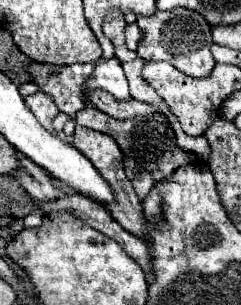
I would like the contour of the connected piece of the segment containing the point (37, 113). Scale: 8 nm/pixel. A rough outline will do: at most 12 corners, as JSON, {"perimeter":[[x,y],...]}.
{"perimeter":[[38,91],[24,97],[28,109],[52,135],[72,143],[72,135],[56,131],[52,119],[59,109],[50,96]]}

